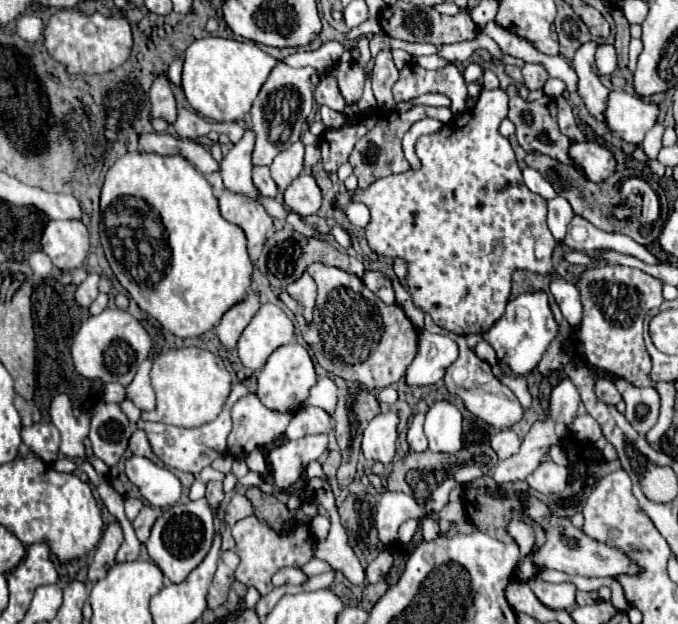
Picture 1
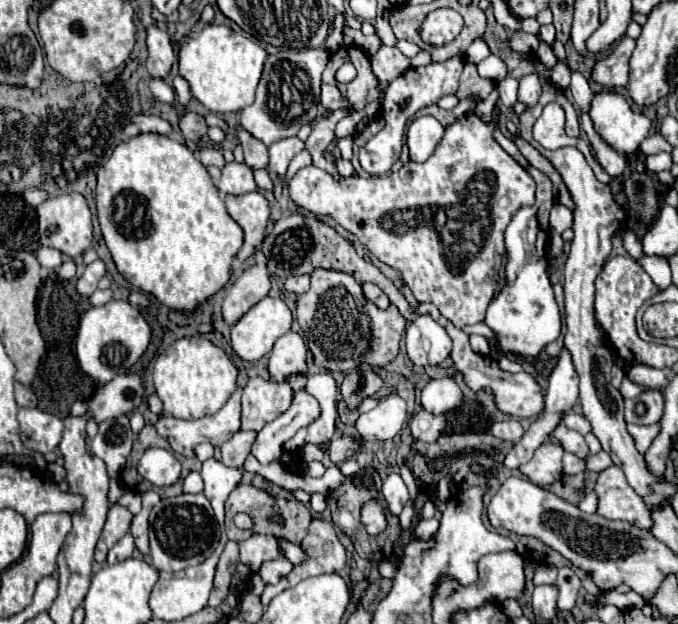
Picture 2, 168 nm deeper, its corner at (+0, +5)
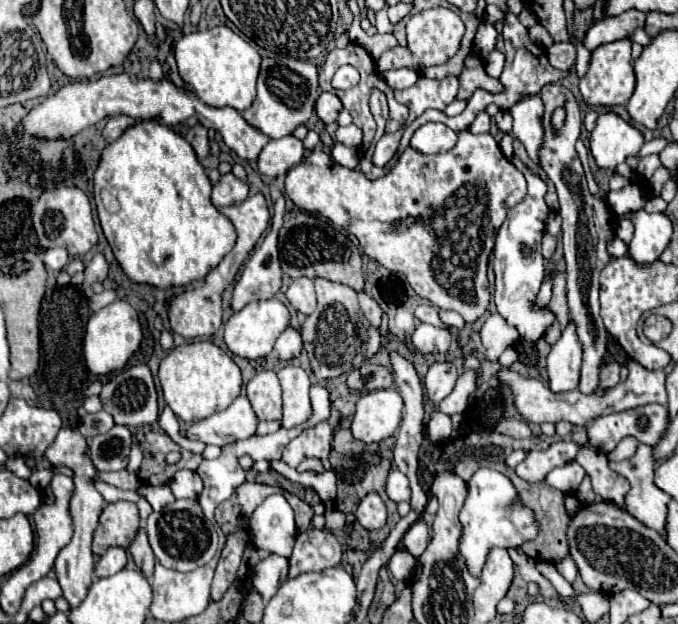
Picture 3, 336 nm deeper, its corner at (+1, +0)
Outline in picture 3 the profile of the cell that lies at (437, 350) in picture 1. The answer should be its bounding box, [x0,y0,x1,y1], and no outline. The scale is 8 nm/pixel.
[412,324,452,354]

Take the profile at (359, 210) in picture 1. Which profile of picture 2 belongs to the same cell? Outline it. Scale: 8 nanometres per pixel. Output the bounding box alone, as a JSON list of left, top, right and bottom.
[305,109,351,179]

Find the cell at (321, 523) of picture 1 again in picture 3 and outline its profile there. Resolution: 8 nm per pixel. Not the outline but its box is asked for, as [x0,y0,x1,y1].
[290,528,342,576]

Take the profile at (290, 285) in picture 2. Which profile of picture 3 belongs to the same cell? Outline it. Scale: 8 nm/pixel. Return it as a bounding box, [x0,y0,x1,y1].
[286,278,316,316]

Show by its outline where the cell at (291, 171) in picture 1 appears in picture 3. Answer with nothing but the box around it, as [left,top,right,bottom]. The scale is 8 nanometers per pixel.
[258,136,304,178]

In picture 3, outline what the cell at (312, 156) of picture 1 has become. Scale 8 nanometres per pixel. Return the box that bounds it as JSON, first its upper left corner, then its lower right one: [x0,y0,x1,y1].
[232,196,284,310]

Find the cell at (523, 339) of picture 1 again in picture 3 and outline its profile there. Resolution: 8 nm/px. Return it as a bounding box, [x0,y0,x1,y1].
[494,158,554,342]

